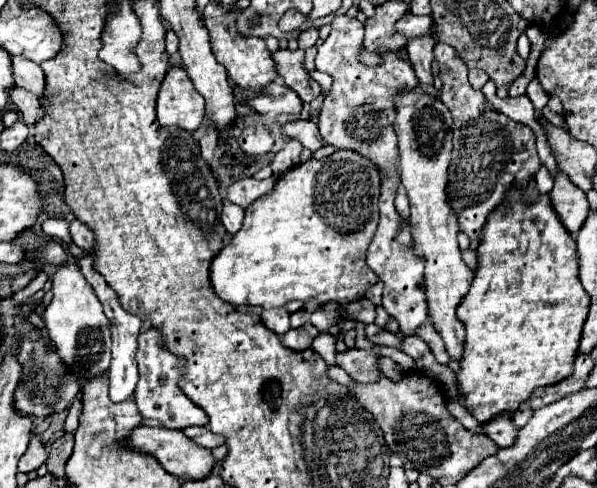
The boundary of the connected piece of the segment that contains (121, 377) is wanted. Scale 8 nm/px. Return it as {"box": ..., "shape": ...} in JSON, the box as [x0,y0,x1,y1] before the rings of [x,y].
{"box":[87,276,141,402],"shape":[[[93,276],[87,278],[87,282],[93,286],[99,302],[103,304],[105,316],[109,318],[111,326],[113,326],[113,360],[109,366],[109,398],[113,402],[123,402],[129,396],[133,396],[137,380],[139,380],[139,372],[137,372],[137,362],[135,362],[135,350],[137,350],[137,334],[141,330],[141,320],[129,312],[125,312],[119,302],[117,302],[117,294],[107,286],[105,280],[93,280]]]}

